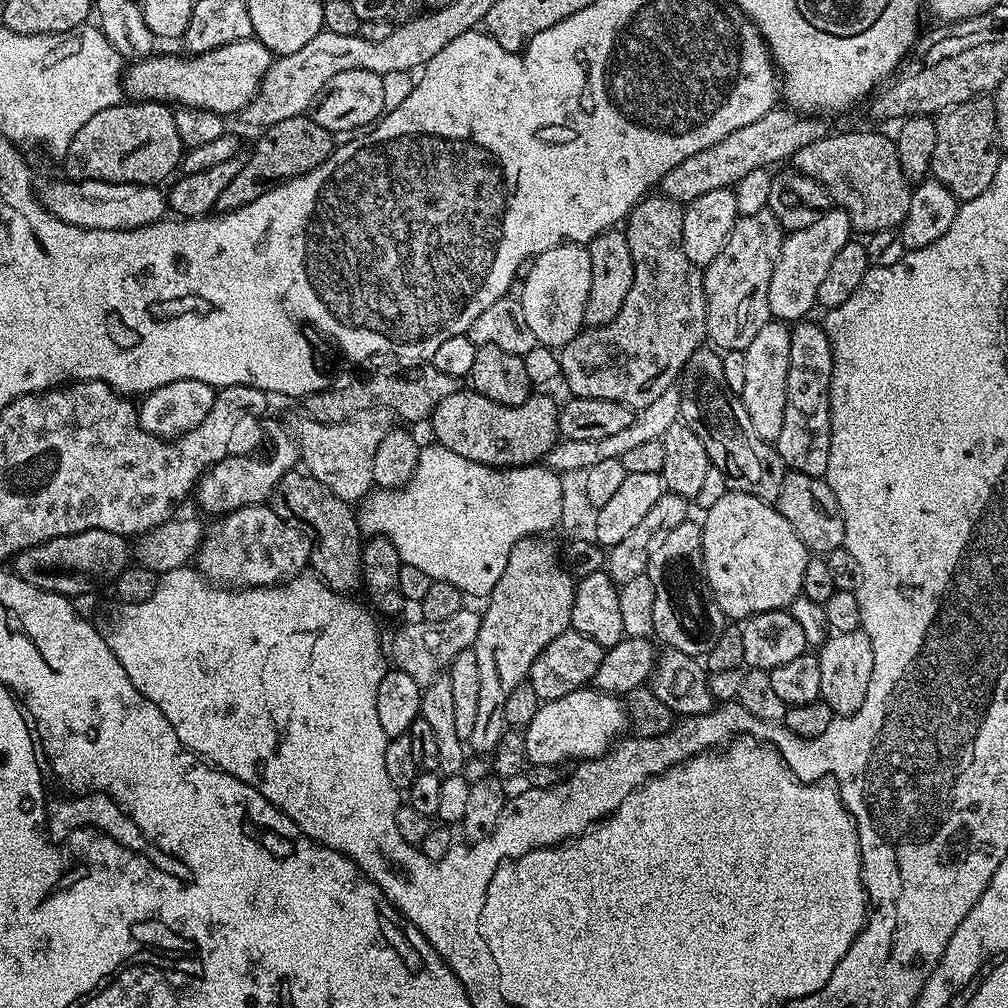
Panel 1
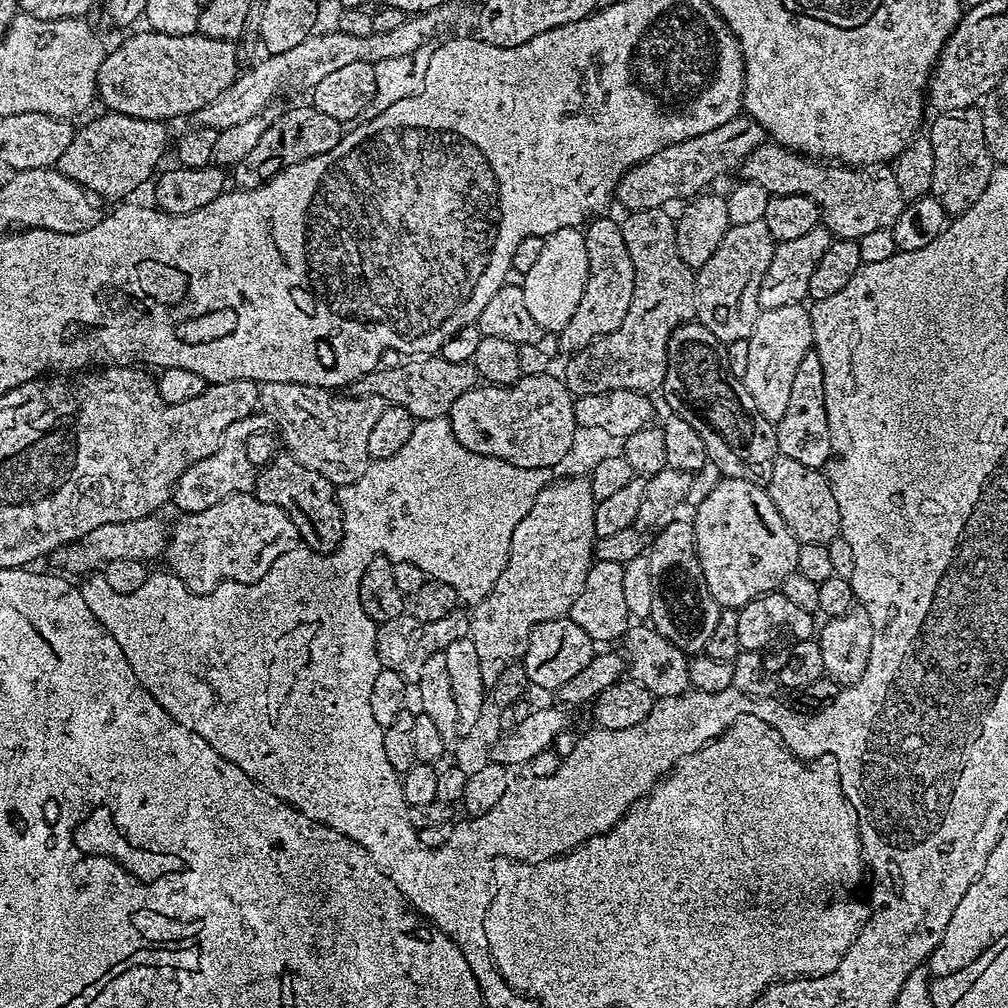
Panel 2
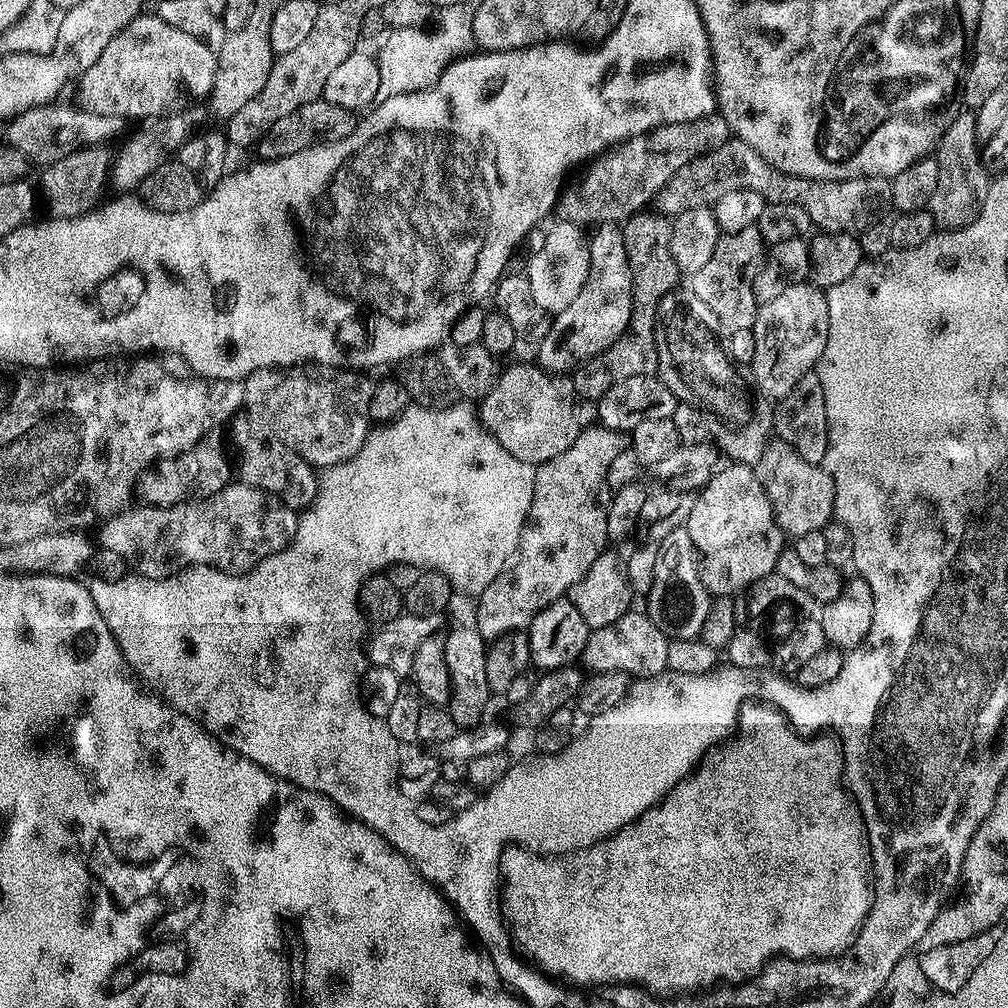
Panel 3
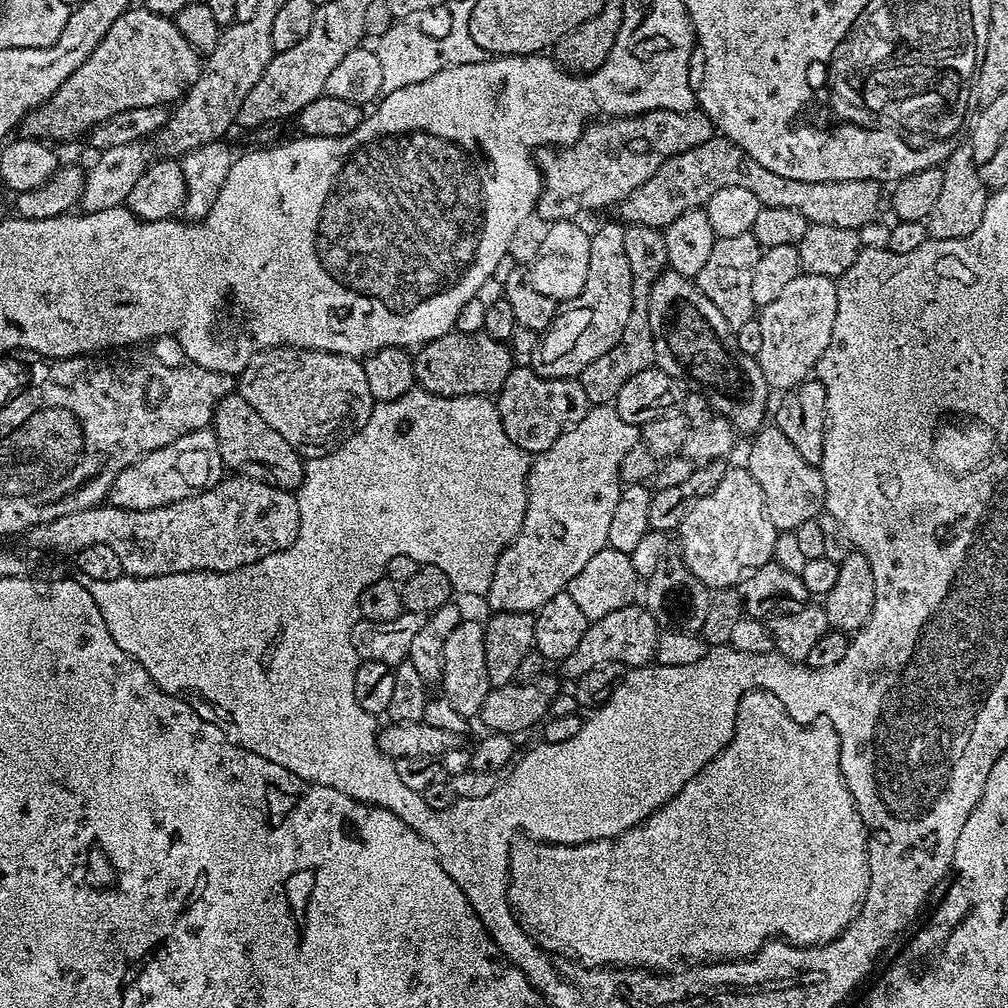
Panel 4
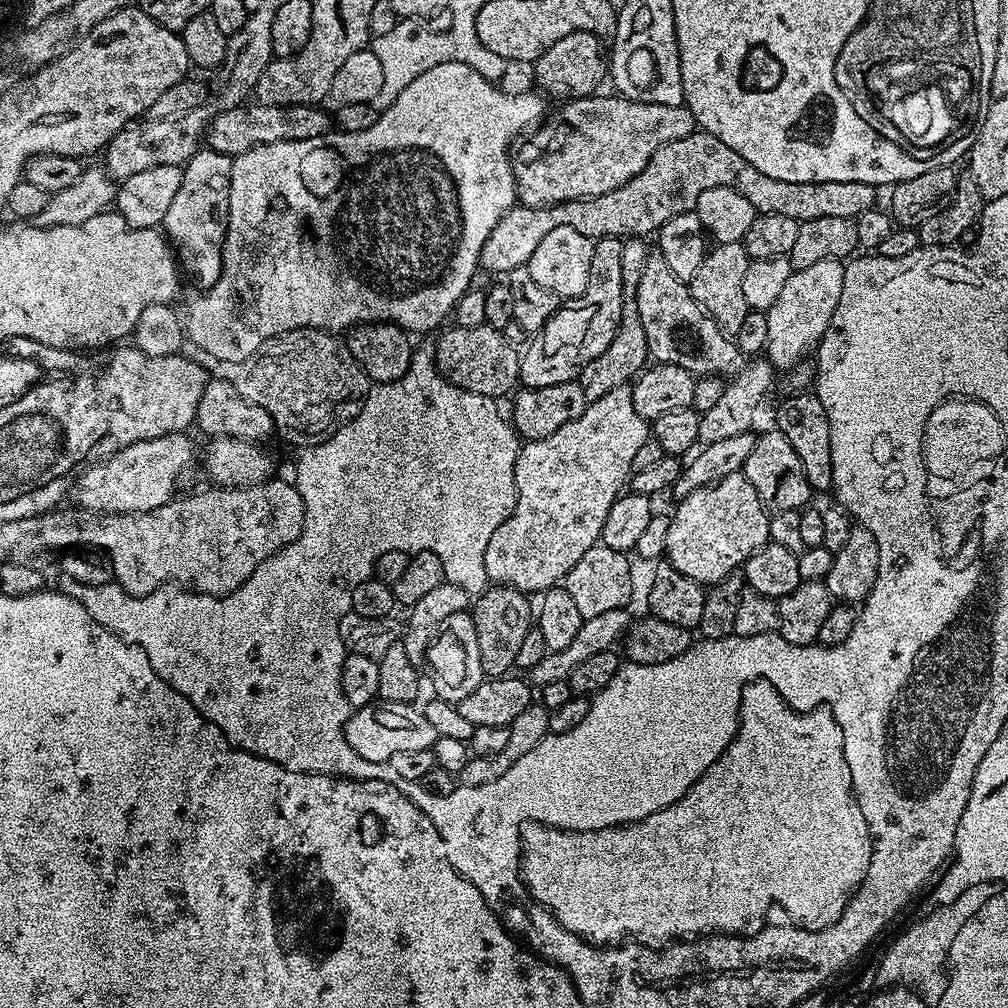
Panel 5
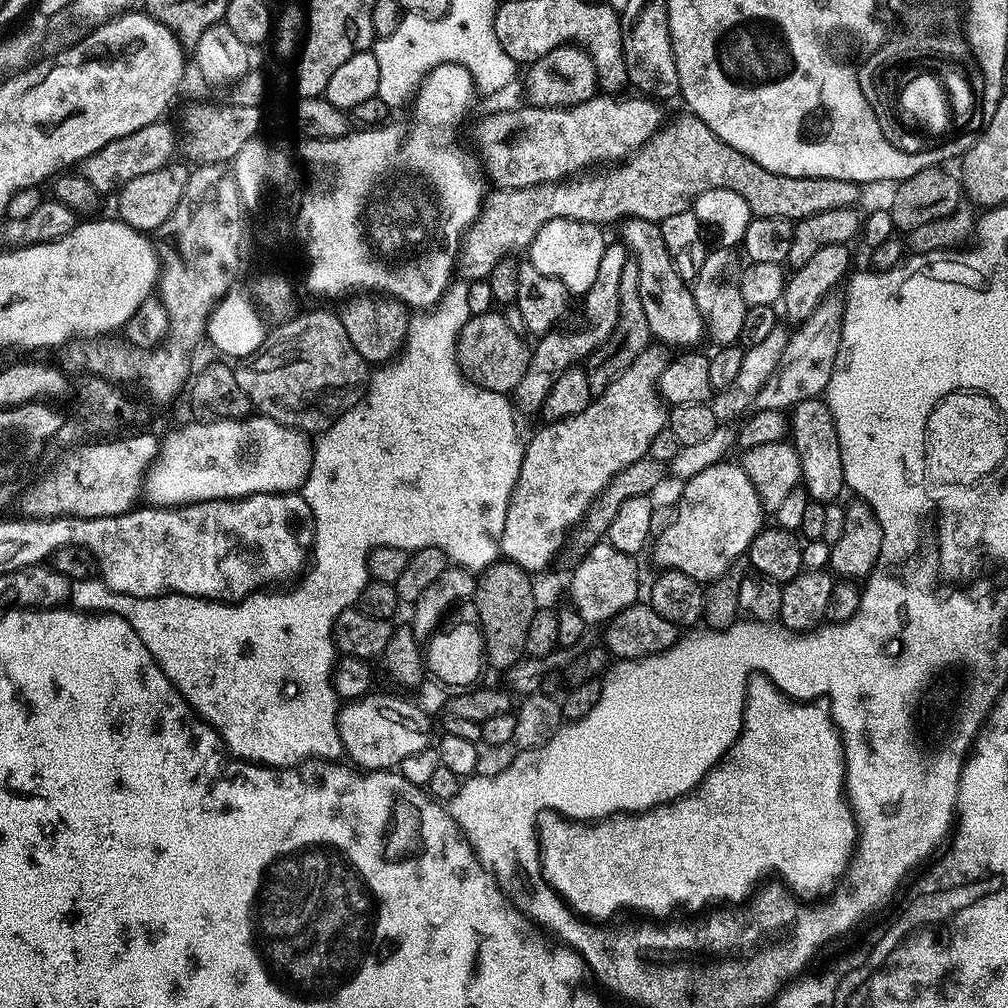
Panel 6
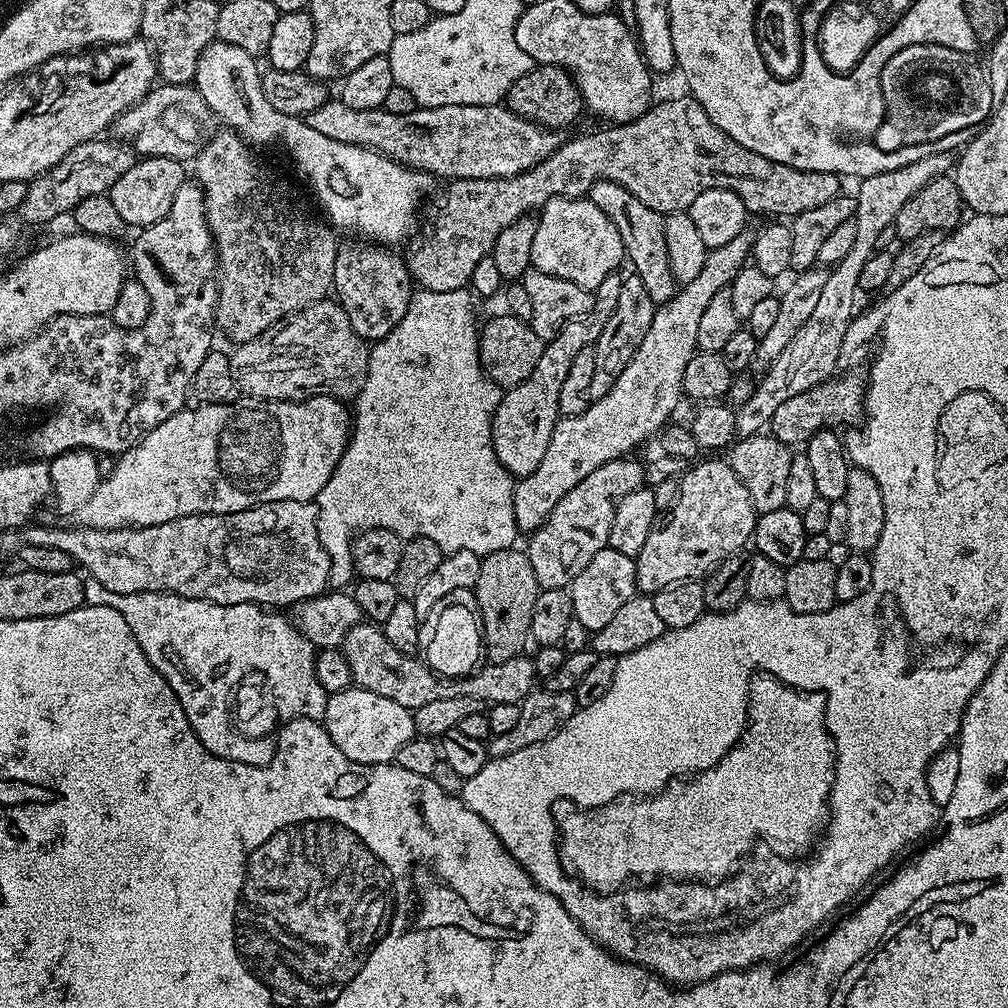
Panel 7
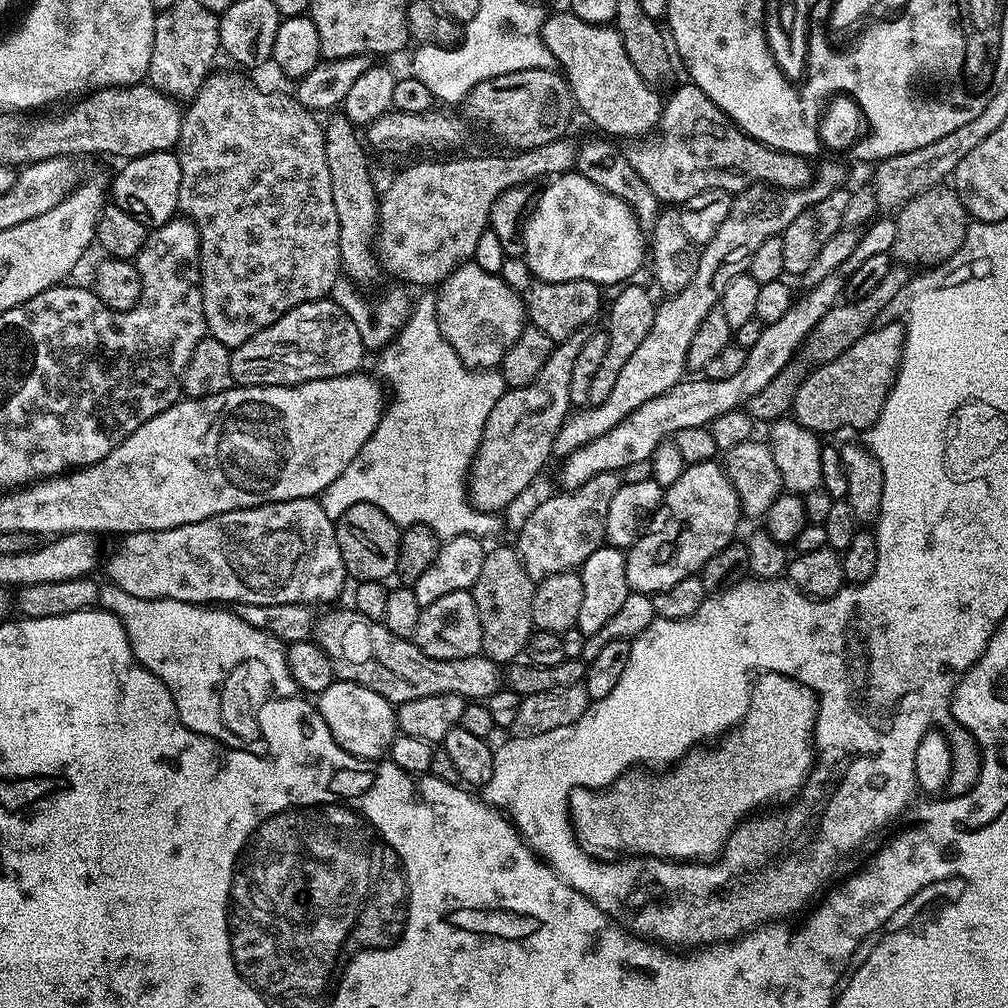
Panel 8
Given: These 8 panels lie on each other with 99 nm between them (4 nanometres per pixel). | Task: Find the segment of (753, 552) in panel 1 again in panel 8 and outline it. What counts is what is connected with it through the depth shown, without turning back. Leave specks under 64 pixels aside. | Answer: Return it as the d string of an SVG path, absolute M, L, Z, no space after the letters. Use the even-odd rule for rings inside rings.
M707 460L701 464L689 464L684 472L674 482L674 486L667 488L664 494L663 507L668 508L669 516L665 518L664 525L653 532L645 531L632 544L626 552L626 582L629 589L634 592L655 594L662 590L670 590L670 586L682 582L682 578L695 576L700 569L714 558L728 544L737 539L736 527L742 521L738 494L730 482L727 472L719 463Z

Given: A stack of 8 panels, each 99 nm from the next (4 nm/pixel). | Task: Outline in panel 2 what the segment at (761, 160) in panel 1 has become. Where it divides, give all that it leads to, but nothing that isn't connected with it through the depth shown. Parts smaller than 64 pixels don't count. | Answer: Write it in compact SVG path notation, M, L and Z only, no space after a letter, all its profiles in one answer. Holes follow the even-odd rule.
M741 114L730 118L730 122L722 122L722 126L717 126L715 130L706 130L706 134L698 134L698 138L686 138L686 142L666 146L649 160L635 164L618 182L615 203L620 203L628 212L637 212L647 208L664 208L671 200L687 201L701 195L707 189L704 187L714 183L719 176L735 173L740 163L751 152L758 150L765 140L762 126L758 126L751 116Z

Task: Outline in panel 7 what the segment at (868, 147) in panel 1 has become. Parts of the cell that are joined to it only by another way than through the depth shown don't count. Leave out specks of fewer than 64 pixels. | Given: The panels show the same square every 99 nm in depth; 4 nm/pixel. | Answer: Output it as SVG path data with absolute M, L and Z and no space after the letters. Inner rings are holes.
M691 94L676 96L673 100L653 103L644 114L628 124L600 126L597 132L588 132L585 136L576 136L561 143L550 158L538 162L530 170L510 178L474 178L473 180L453 180L447 185L444 197L440 200L440 209L436 212L436 221L428 232L428 237L421 244L416 244L406 255L406 265L413 281L424 290L458 290L469 287L478 262L490 255L494 242L502 230L506 230L518 218L535 213L544 207L545 202L555 196L587 197L588 191L600 180L613 180L621 184L634 198L646 202L650 210L662 213L683 212L702 194L702 190L721 188L734 190L738 198L747 206L749 213L762 212L770 218L791 218L806 210L814 210L830 198L841 195L841 177L835 172L822 170L798 170L794 166L782 166L782 162L770 162L754 150L746 150L734 138L727 136L702 110L702 106Z

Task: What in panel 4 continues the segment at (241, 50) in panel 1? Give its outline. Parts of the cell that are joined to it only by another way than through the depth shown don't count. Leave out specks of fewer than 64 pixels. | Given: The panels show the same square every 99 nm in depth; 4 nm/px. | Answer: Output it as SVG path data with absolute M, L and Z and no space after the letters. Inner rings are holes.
M133 6L106 30L90 58L58 86L54 95L24 117L23 135L41 142L72 140L106 122L110 114L122 114L122 110L138 106L171 105L197 80L201 67L201 57L169 17Z

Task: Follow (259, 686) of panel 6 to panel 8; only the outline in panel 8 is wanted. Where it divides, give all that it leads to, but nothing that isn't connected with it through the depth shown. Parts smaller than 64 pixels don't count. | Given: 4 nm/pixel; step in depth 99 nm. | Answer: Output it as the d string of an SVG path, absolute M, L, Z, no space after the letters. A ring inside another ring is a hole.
M435 295L415 297L414 303L411 305L408 320L400 327L400 332L388 344L379 349L378 356L380 361L377 362L376 368L380 371L379 379L386 385L387 391L390 393L390 399L387 401L384 413L380 416L378 426L374 430L374 434L370 434L370 438L366 442L366 446L362 446L362 450L358 450L358 454L354 454L354 462L350 462L350 466L346 466L346 470L342 470L342 474L338 474L338 478L334 478L334 482L330 482L328 489L319 497L320 505L326 510L326 514L335 522L342 513L350 510L350 506L354 506L358 502L366 502L378 506L388 517L396 524L407 526L409 524L425 524L430 526L430 530L434 530L434 534L449 540L455 536L478 536L488 538L491 532L496 532L500 528L499 515L491 512L483 512L472 504L469 490L467 486L468 477L472 470L472 460L476 457L476 451L480 445L482 438L482 430L486 426L486 418L490 418L490 410L494 410L494 402L498 402L498 398L502 398L502 394L506 390L504 383L504 374L499 370L490 368L470 368L462 362L462 358L458 358L458 354L454 350L454 346L450 346L450 342L446 340L436 317L436 299ZM111 582L99 585L98 604L122 622L136 661L170 690L180 721L190 730L218 740L228 748L239 748L239 737L221 729L218 686L241 657L252 656L264 662L276 681L276 696L297 695L283 641L266 630L250 626L250 622L237 616L235 611L177 600L134 598L134 594L126 594L126 590Z

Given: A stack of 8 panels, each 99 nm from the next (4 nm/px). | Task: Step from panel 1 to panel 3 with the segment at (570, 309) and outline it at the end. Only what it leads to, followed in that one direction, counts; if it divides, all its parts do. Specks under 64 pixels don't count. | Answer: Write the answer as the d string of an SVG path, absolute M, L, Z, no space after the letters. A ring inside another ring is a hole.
M559 222L547 229L546 242L542 250L531 254L526 275L530 282L530 290L534 294L534 302L546 314L555 314L566 310L578 294L582 294L582 286L586 286L586 278L590 270L589 237L584 236L585 229L575 222Z

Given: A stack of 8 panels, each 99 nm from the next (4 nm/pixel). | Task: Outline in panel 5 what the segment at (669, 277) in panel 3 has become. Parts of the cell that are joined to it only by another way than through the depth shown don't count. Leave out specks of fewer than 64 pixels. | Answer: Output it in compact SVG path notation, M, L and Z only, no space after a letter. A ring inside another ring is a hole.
M628 238L622 246L622 282L624 283L624 305L622 306L622 318L610 346L594 358L580 371L578 377L586 398L591 402L610 394L610 390L625 387L633 378L644 371L650 360L648 343L646 342L646 330L642 330L642 318L638 318L638 302L636 291L638 282L642 282L642 270L646 270L646 262L650 255L649 241L644 238Z

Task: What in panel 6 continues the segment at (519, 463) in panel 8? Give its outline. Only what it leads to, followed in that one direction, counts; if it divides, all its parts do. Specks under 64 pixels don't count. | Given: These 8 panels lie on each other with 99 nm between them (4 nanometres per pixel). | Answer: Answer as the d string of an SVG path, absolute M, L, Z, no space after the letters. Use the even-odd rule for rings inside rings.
M623 242L615 243L609 243L605 247L602 263L598 266L598 275L594 278L594 286L590 286L590 290L583 293L584 324L570 329L569 332L553 330L535 341L526 374L522 382L518 382L514 393L515 407L521 413L539 413L560 375L568 368L577 367L581 362L587 361L593 350L604 344L614 330L614 322L618 322L618 285L622 282L622 270L630 259L628 247Z

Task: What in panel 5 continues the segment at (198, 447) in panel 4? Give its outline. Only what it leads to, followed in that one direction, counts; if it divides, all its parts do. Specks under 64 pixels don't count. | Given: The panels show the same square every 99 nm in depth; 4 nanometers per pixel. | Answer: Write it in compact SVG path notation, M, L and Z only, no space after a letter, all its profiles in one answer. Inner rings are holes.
M171 432L153 440L134 442L111 453L104 458L108 460L102 461L101 464L89 463L79 473L81 476L75 477L70 496L71 499L76 499L73 501L79 507L91 512L149 512L158 506L169 504L177 495L176 483L179 482L180 475L191 466L195 456L192 440L184 432Z

